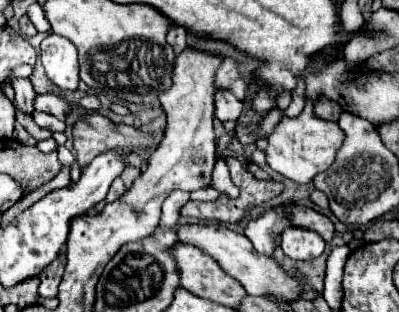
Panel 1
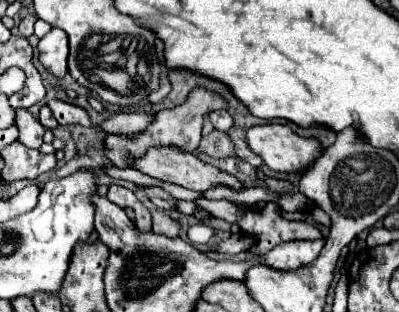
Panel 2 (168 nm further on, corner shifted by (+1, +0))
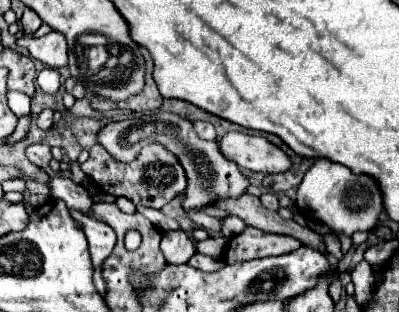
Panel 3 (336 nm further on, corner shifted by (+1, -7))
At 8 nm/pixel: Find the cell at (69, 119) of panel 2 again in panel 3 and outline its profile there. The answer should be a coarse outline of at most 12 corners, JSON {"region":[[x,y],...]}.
{"region":[[171,112],[109,122],[97,142],[117,162],[165,144],[187,172],[183,208],[241,196],[249,180],[217,142]]}

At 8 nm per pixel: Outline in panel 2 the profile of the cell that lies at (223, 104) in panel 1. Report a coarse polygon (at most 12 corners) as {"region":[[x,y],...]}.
{"region":[[225,109],[209,113],[217,131],[229,131],[233,119]]}

